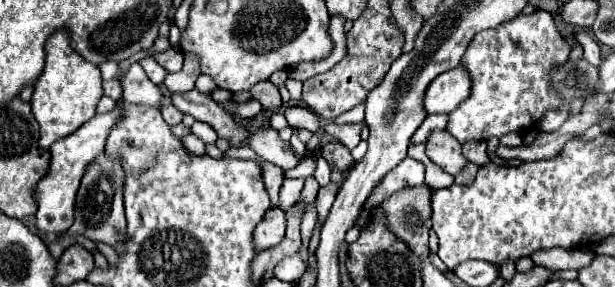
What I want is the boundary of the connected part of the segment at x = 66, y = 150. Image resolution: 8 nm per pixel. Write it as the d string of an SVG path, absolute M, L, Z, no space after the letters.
M118 106L108 114L96 114L90 122L80 126L74 134L54 142L54 146L50 148L52 158L50 158L48 174L36 184L36 190L34 190L34 200L38 204L36 228L40 230L40 234L64 234L72 226L74 202L76 202L80 178L84 176L86 166L104 150L108 132L114 126L116 116L118 116Z

